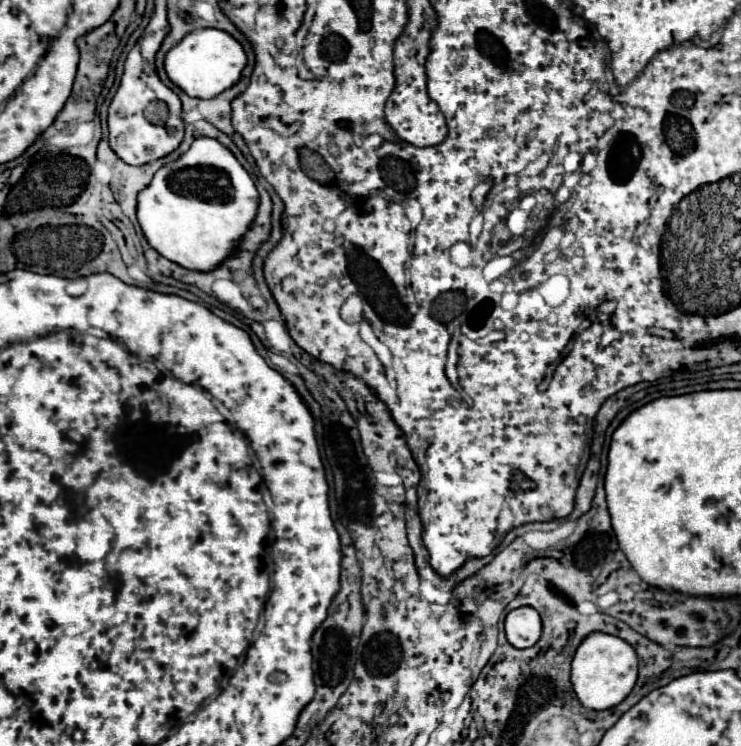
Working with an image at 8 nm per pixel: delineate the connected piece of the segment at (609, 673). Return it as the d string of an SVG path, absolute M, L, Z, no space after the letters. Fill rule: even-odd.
M594 632L580 646L572 660L572 686L582 706L590 710L610 710L618 706L634 688L638 676L638 658L634 648L618 636Z

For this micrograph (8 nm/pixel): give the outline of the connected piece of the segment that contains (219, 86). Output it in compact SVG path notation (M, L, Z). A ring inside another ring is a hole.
M200 28L188 32L176 46L172 46L164 56L164 70L168 78L194 98L214 98L226 88L234 86L240 80L240 74L246 66L246 54L238 40L228 32L218 28Z

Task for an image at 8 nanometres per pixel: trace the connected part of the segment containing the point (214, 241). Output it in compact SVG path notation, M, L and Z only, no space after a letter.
M196 138L192 146L174 162L164 164L152 178L152 182L138 192L138 222L148 244L164 258L198 272L208 272L234 248L234 240L246 232L254 212L258 210L258 190L250 174L242 168L236 156L214 138Z

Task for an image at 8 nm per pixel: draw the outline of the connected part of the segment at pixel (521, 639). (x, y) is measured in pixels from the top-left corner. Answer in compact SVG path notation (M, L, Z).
M516 608L506 616L506 638L514 648L530 648L542 636L542 620L534 608Z

